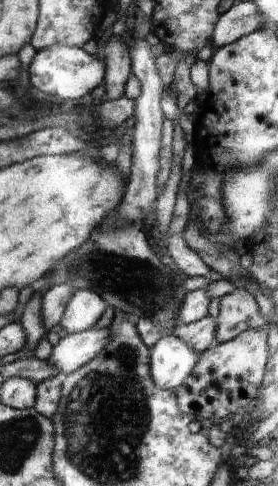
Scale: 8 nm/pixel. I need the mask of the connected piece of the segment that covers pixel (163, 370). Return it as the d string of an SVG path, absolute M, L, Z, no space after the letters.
M165 333L152 348L152 375L159 387L177 390L193 372L199 356L180 338Z

